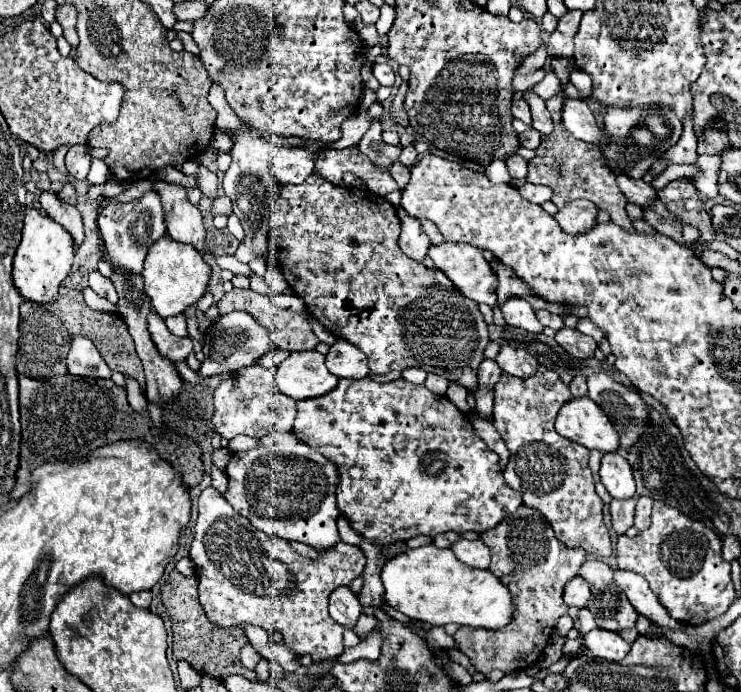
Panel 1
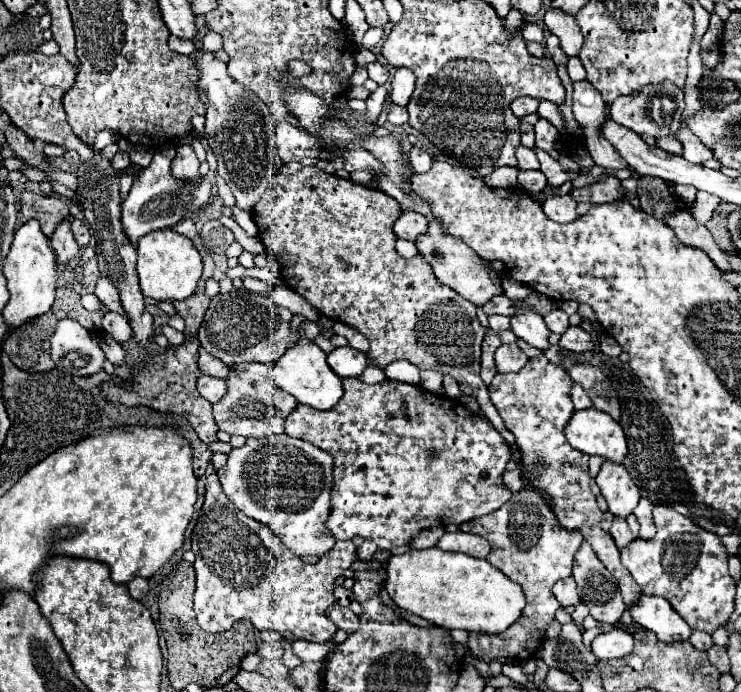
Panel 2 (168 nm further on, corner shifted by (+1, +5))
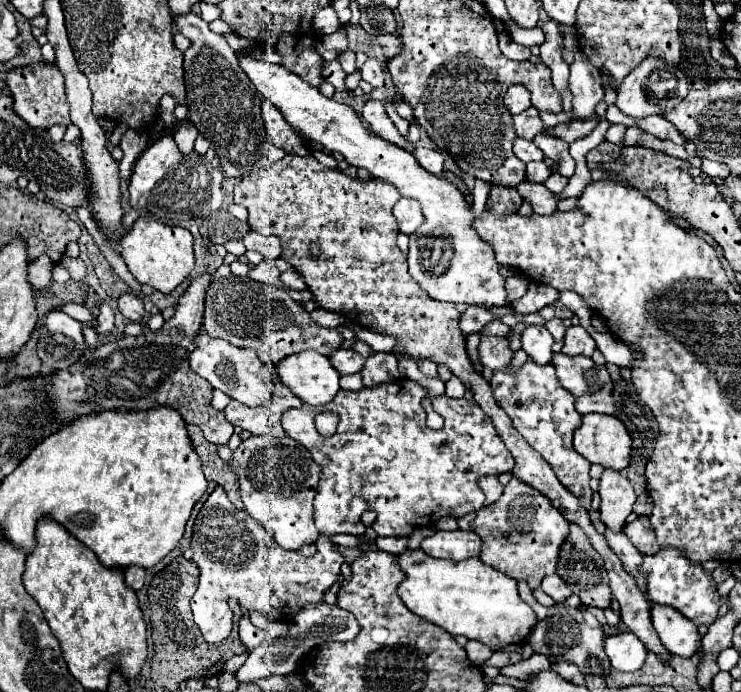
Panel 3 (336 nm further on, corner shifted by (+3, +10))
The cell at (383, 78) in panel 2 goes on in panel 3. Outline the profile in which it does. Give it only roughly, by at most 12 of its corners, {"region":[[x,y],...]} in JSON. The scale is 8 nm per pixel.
{"region":[[376,59],[362,65],[362,79],[384,85],[384,69]]}

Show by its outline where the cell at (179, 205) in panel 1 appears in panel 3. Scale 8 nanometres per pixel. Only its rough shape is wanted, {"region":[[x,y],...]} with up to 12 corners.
{"region":[[186,121],[174,131],[180,153],[194,151],[198,129]]}

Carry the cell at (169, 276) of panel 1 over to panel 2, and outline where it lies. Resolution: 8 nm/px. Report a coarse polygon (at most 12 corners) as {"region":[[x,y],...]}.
{"region":[[174,230],[140,238],[136,272],[146,298],[194,294],[202,258]]}

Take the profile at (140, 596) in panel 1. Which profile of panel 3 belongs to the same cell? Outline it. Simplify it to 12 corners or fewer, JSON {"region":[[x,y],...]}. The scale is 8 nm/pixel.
{"region":[[142,567],[124,571],[126,585],[134,591],[142,589],[146,571]]}

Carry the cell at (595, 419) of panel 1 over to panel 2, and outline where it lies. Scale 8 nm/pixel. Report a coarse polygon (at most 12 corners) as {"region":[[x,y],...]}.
{"region":[[596,408],[574,412],[564,432],[584,454],[622,464],[624,430]]}

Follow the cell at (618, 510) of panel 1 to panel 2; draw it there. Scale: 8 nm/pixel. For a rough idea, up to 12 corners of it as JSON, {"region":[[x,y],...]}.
{"region":[[614,518],[610,534],[618,548],[636,538],[624,518]]}

